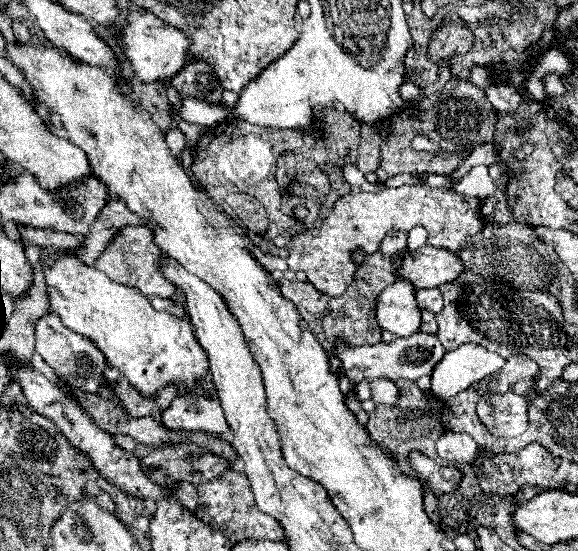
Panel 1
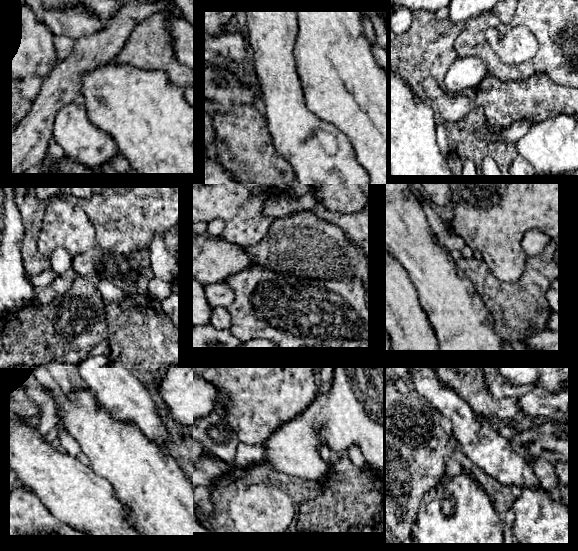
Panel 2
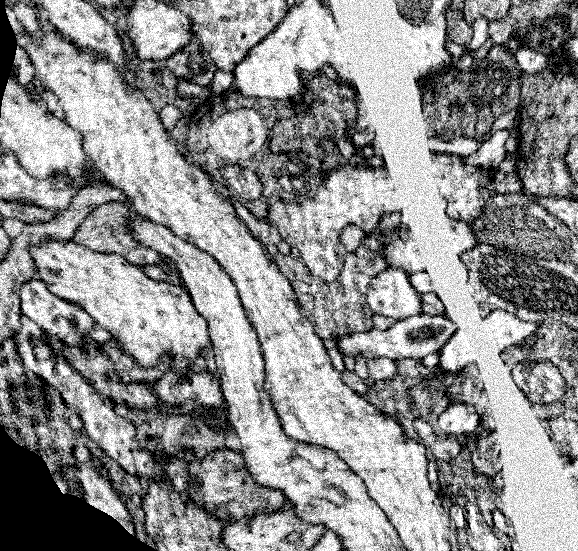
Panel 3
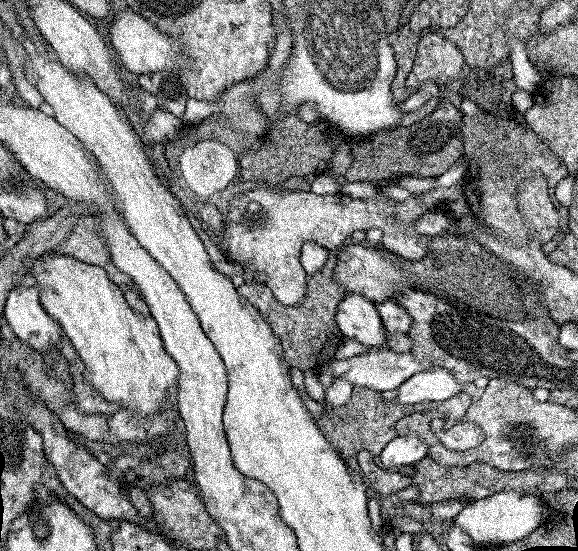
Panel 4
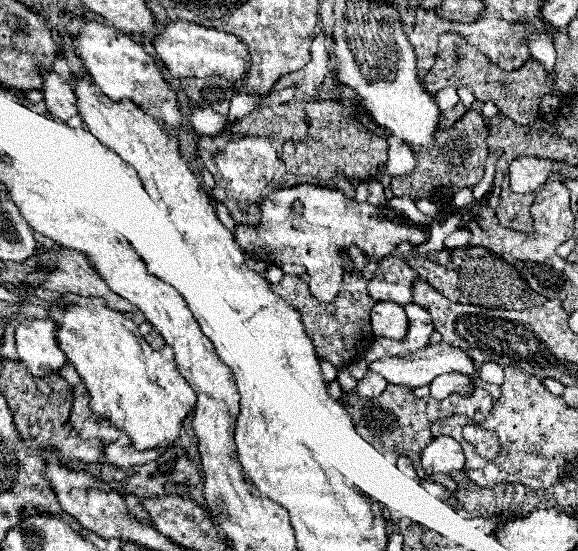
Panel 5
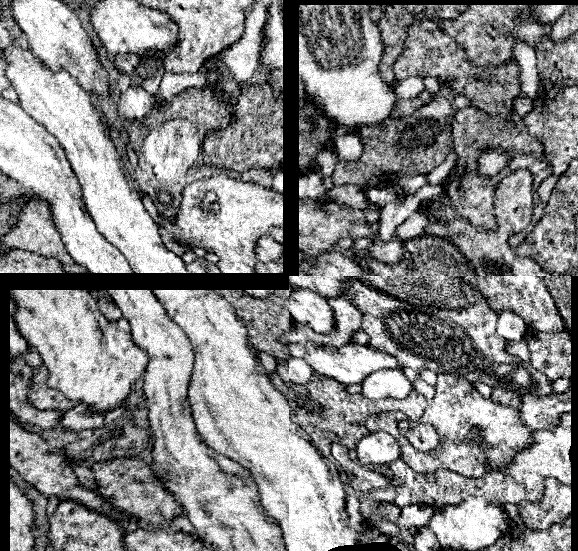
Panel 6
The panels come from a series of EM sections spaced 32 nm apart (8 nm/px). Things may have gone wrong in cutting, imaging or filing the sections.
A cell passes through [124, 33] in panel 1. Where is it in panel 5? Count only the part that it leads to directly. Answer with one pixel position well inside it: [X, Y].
[188, 51]

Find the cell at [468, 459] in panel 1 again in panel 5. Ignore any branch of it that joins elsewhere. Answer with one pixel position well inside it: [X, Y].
[443, 455]

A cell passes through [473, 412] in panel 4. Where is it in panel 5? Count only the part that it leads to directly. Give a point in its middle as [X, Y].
[541, 439]

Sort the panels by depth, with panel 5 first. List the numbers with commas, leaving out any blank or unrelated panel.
5, 6, 4, 2, 3, 1

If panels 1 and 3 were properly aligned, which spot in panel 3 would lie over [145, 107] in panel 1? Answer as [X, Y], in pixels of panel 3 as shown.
[140, 86]

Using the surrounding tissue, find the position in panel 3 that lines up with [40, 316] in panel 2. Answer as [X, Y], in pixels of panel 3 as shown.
[458, 86]

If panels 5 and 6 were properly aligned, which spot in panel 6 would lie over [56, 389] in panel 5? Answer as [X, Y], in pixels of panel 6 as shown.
[14, 367]

